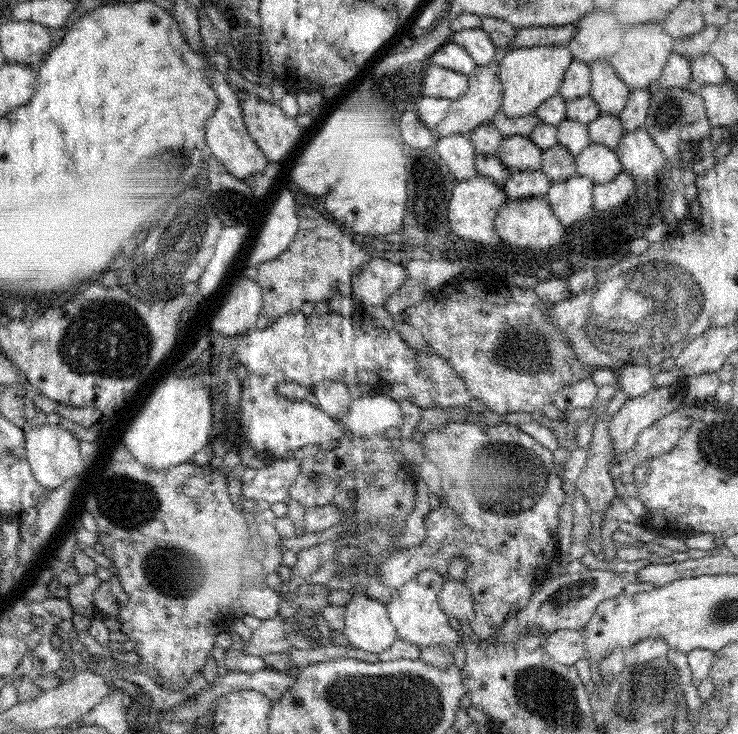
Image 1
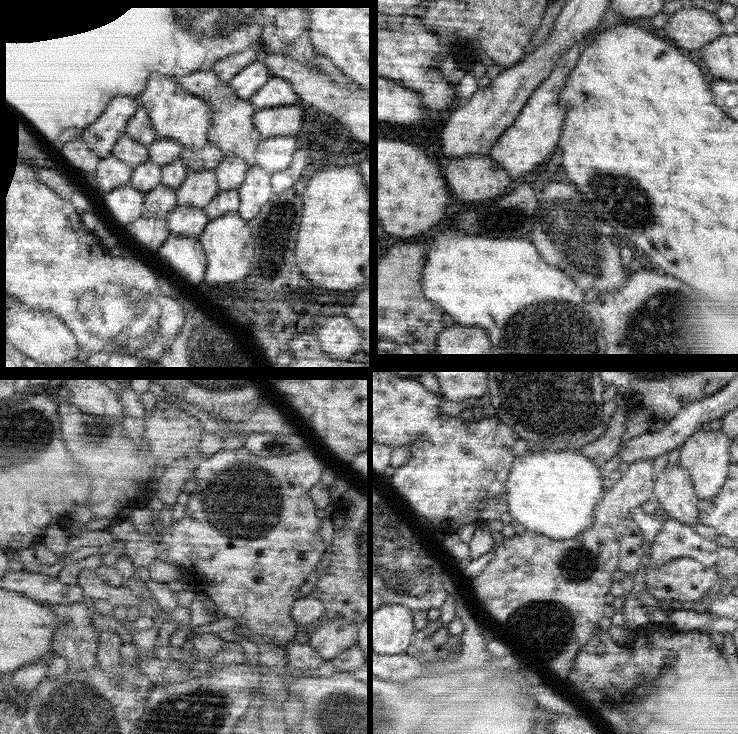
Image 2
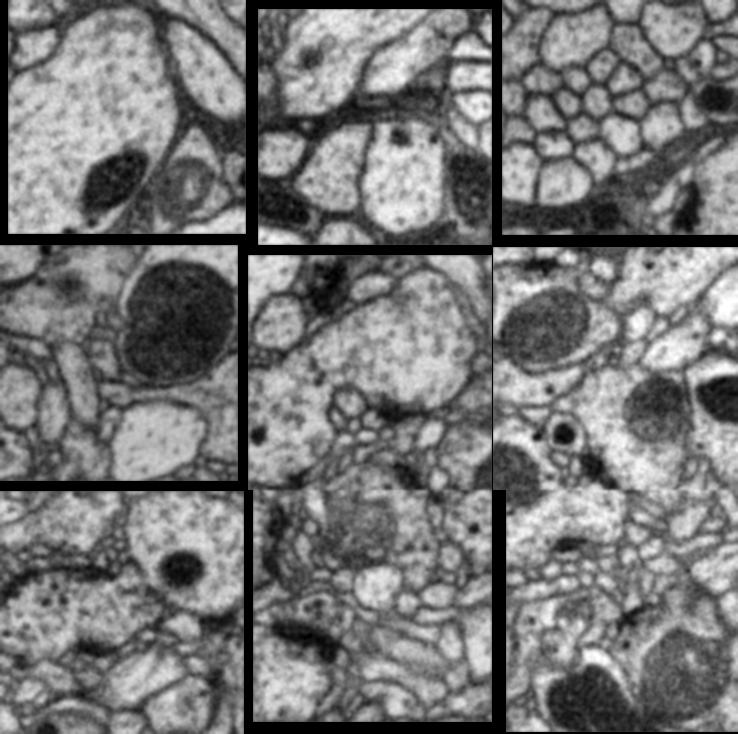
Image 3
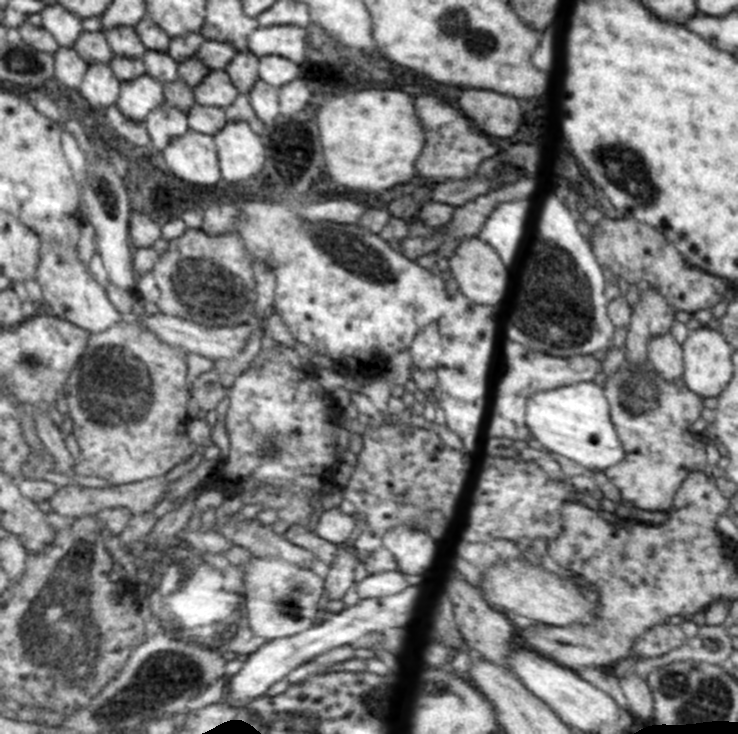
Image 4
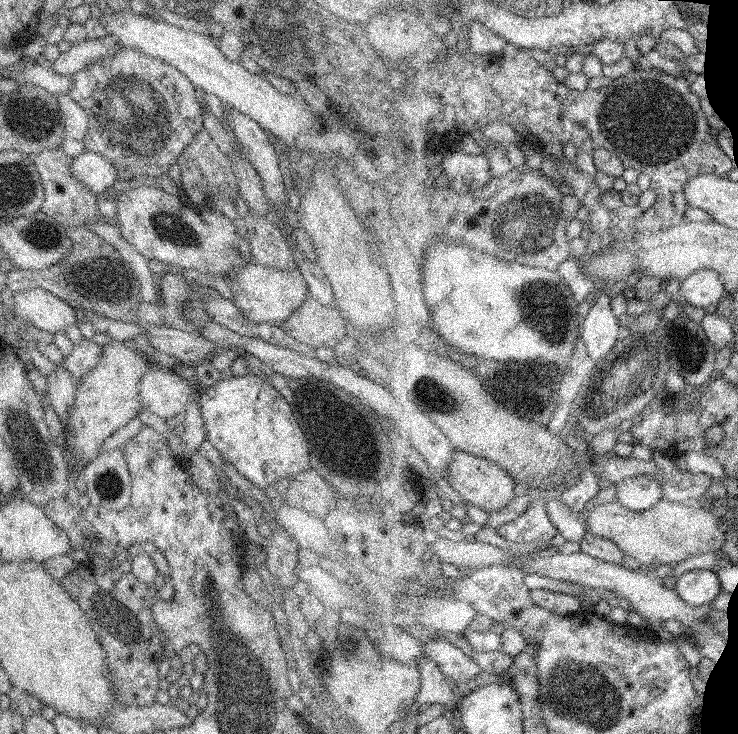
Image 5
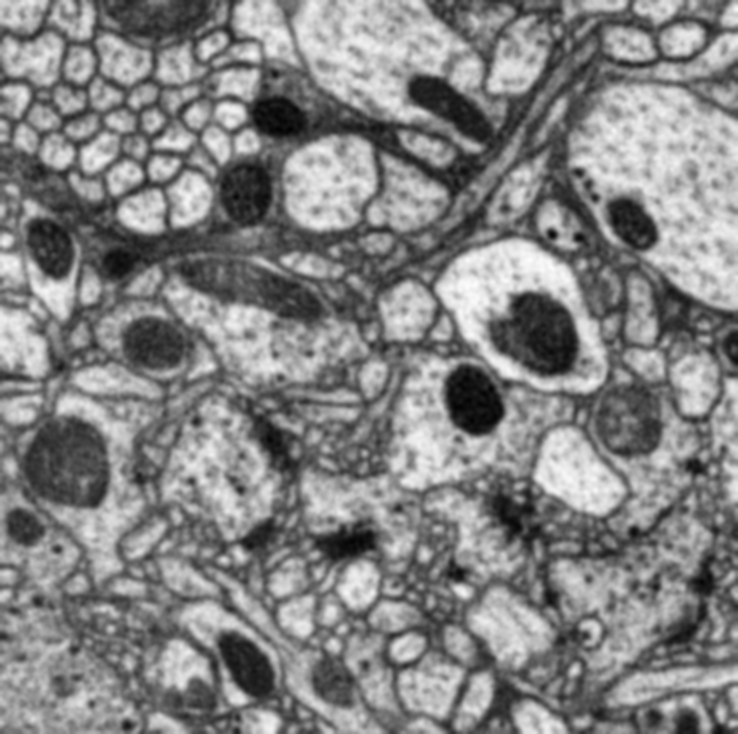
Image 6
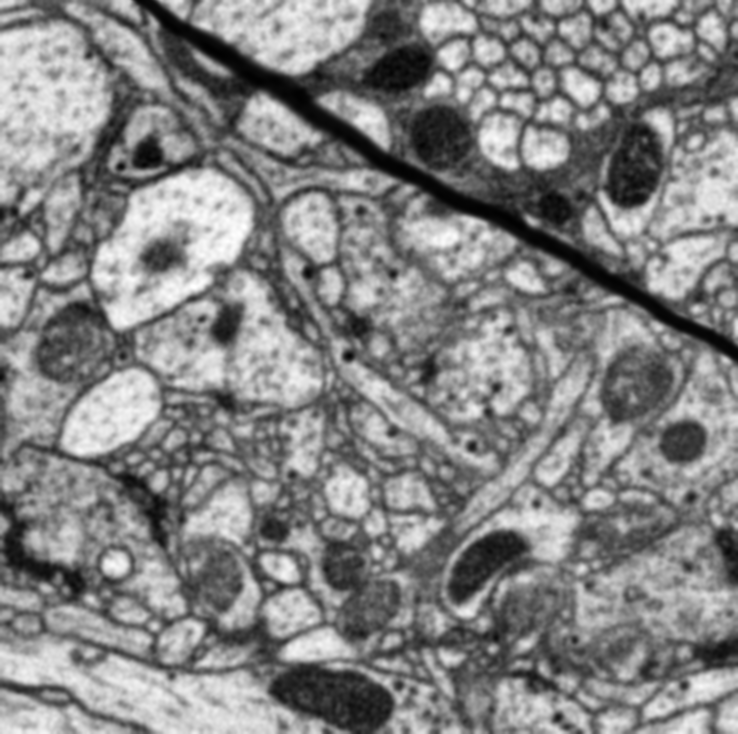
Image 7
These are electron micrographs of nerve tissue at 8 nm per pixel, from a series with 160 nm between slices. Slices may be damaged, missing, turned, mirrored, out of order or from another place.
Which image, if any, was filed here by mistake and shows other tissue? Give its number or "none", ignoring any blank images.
5

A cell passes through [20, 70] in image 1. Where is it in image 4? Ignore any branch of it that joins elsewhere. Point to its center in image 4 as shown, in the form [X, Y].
[671, 3]

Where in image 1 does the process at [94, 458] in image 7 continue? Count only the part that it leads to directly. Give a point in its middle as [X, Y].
[163, 421]

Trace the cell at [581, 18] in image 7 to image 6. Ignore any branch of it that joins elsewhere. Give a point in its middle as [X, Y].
[105, 97]

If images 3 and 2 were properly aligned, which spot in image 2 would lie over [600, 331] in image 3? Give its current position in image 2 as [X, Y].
[164, 352]

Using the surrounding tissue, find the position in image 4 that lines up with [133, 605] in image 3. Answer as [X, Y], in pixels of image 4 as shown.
[602, 562]

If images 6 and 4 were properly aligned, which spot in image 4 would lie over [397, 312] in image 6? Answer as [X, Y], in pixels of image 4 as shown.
[457, 263]

